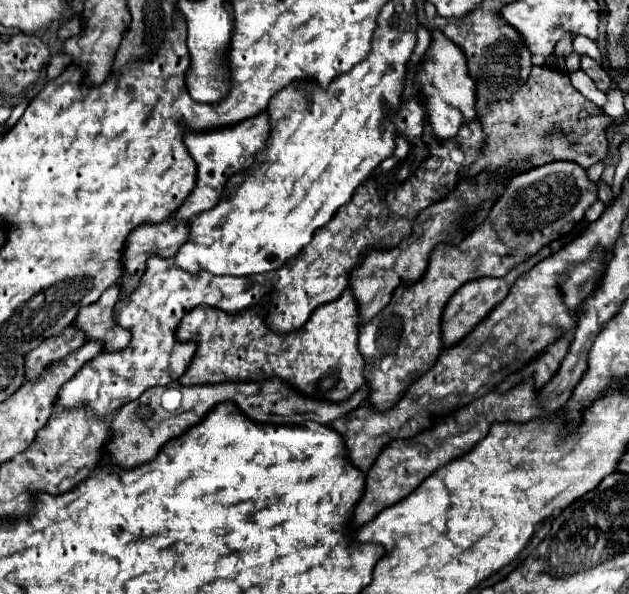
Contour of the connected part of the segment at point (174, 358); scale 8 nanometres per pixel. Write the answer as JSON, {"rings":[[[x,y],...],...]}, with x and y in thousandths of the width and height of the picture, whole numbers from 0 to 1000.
{"rings":[[[238,433],[223,480],[203,500],[191,503],[181,517],[184,547],[210,561],[207,581],[191,594],[159,594],[156,601],[143,604],[108,645],[99,648],[89,682],[102,689],[130,685],[140,699],[172,702],[197,678],[219,672],[235,652],[264,652],[283,641],[293,631],[313,584],[312,579],[289,581],[277,571],[280,551],[299,524],[324,510],[372,530],[410,513],[410,507],[429,490],[432,478],[428,473],[410,476],[391,466],[347,466],[334,460],[305,466],[302,460],[286,456],[286,449],[273,446],[270,436]]]}

